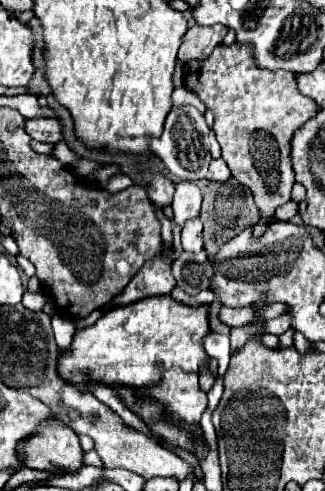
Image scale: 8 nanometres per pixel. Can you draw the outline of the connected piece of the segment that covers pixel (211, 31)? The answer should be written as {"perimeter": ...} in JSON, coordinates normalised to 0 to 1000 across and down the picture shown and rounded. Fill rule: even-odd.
{"perimeter":[[[680,49],[594,51],[563,73],[563,86],[551,98],[551,122],[582,126],[582,122],[637,118],[637,110],[649,110],[649,102],[686,86],[692,69],[698,69],[698,53]]]}

